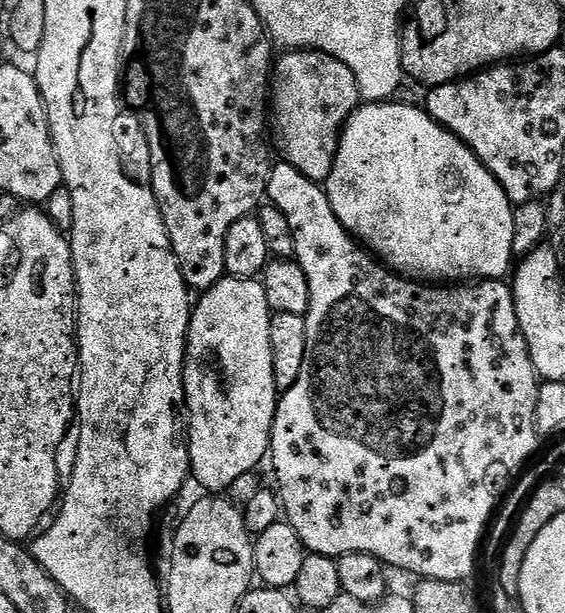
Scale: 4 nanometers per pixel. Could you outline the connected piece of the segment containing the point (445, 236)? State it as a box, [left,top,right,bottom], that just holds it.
[324,101,516,280]

